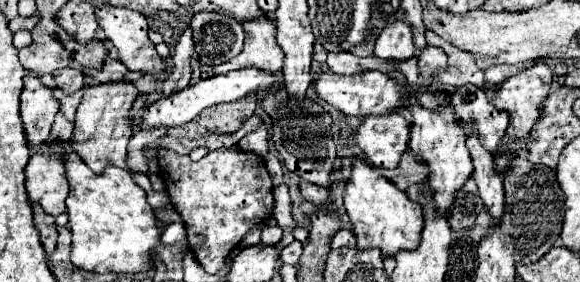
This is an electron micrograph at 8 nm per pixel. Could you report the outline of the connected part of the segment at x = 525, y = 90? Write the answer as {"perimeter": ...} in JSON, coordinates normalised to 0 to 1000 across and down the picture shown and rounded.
{"perimeter":[[[922,209],[916,238],[874,273],[867,294],[857,301],[853,337],[850,337],[850,372],[864,394],[878,394],[878,415],[881,415],[878,479],[891,493],[895,479],[909,479],[919,457],[919,436],[926,429],[926,394],[933,379],[936,344],[947,330],[950,287],[953,287],[953,259],[947,230],[936,209]]]}

